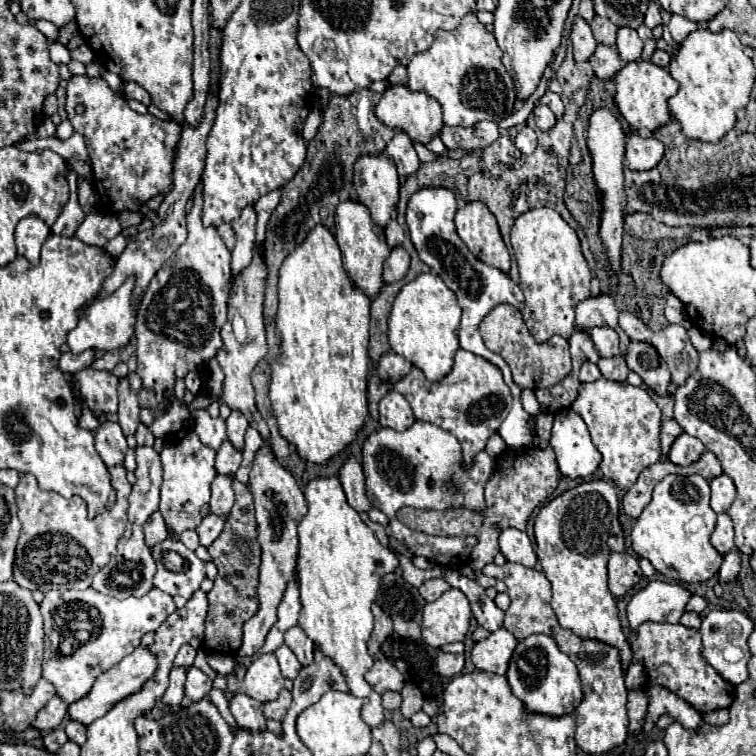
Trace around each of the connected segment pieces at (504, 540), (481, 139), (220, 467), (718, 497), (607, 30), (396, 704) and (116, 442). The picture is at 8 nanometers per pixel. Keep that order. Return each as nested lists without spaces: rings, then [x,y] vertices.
[[[506,528],[504,532],[500,532],[498,542],[500,542],[500,552],[506,556],[506,560],[518,562],[528,568],[536,564],[536,554],[526,532],[516,528]]]
[[[484,120],[480,124],[474,124],[472,128],[448,128],[442,126],[440,138],[446,144],[446,148],[464,148],[464,150],[480,150],[492,144],[498,138],[498,124]]]
[[[228,440],[218,448],[218,454],[216,454],[216,472],[222,474],[222,476],[234,476],[236,470],[240,468],[240,462],[242,462],[242,452],[236,450]]]
[[[726,474],[716,476],[710,480],[710,488],[712,488],[712,500],[710,500],[712,510],[716,514],[726,512],[732,506],[732,502],[736,500],[736,486],[734,486],[732,478]]]
[[[594,16],[594,20],[590,22],[590,28],[592,28],[594,38],[596,38],[598,44],[606,44],[606,46],[614,46],[616,44],[616,30],[618,30],[618,26],[612,24],[608,18]]]
[[[384,692],[384,694],[382,694],[382,706],[384,706],[388,712],[400,708],[400,702],[402,702],[400,692]]]
[[[112,420],[102,422],[100,428],[94,432],[94,438],[96,438],[96,452],[100,454],[106,466],[116,466],[124,462],[128,446],[126,446],[126,436],[122,434],[118,422]]]

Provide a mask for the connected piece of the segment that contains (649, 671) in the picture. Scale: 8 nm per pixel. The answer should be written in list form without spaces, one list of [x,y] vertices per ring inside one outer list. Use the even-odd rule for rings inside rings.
[[[644,622],[632,634],[630,640],[632,662],[640,662],[646,672],[646,686],[664,686],[676,692],[684,702],[688,702],[696,712],[706,714],[720,708],[728,708],[734,700],[736,688],[728,684],[712,666],[702,658],[700,632],[684,624],[662,624]]]

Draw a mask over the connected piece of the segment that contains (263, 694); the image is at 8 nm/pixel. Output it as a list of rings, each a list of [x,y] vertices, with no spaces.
[[[274,654],[258,656],[248,666],[248,672],[240,686],[244,694],[260,702],[276,700],[282,688],[284,688],[284,676],[280,674],[280,666]]]

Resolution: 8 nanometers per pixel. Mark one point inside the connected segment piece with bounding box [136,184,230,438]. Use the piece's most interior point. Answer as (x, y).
(180, 316)

